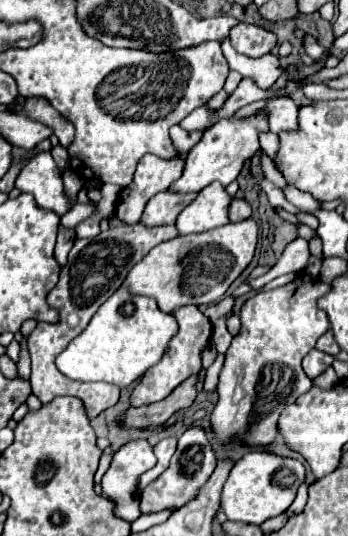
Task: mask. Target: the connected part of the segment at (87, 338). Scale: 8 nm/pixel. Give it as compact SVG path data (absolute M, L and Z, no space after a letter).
M116 290L94 314L90 324L68 344L56 358L56 366L70 380L78 382L108 382L120 388L130 386L150 366L160 362L178 324L172 314L164 314L156 300L148 296L134 296L128 290Z

